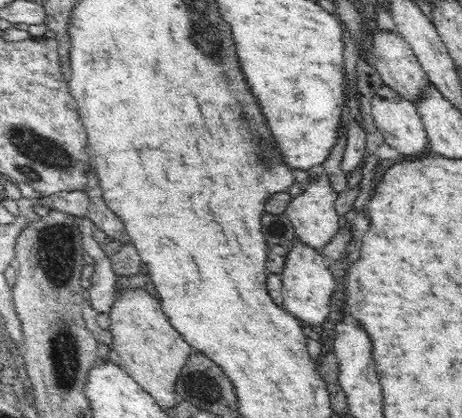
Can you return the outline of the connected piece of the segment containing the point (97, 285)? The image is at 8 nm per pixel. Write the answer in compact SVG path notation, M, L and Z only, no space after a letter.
M76 217L83 238L83 247L95 261L93 266L95 271L92 275L90 291L90 302L99 313L110 312L113 303L116 302L118 294L117 274L114 272L111 257L104 253L104 250L94 240L95 224L88 218Z

